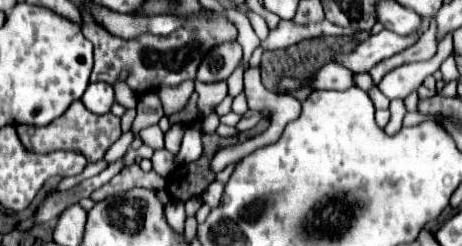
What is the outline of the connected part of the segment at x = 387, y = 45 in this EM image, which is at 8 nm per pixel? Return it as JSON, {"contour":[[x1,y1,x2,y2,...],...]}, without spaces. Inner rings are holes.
{"contour":[[381,31,377,35,371,35,369,39,361,41,351,53,337,53,333,61,337,65,343,65,351,69,353,73,369,73,379,61,393,57,395,53,401,53,409,45,413,45,419,39,419,35,393,35,391,31]]}

